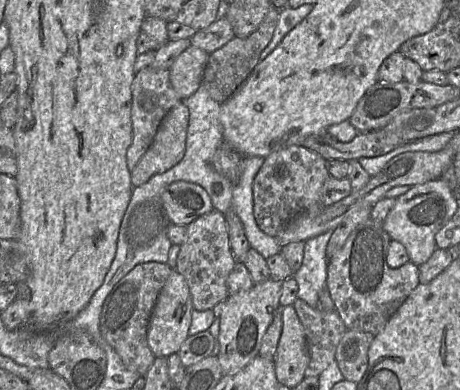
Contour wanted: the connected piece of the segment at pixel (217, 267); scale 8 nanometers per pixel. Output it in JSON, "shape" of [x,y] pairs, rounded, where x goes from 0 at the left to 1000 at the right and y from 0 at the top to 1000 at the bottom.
{"shape":[[[465,536],[430,556],[407,585],[409,605],[404,618],[393,628],[385,659],[383,692],[404,715],[422,792],[430,797],[463,795],[474,777],[487,774],[496,764],[493,715],[515,672],[500,628],[496,572],[487,549]]]}

